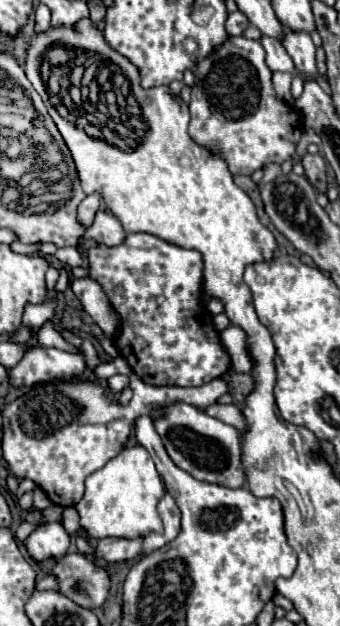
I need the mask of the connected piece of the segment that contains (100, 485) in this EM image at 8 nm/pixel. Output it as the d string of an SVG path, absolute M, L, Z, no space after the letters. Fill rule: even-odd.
M128 445L102 469L86 479L86 493L76 503L80 525L92 539L104 537L140 537L162 529L156 503L164 495L164 483L154 467L150 453L142 445Z

